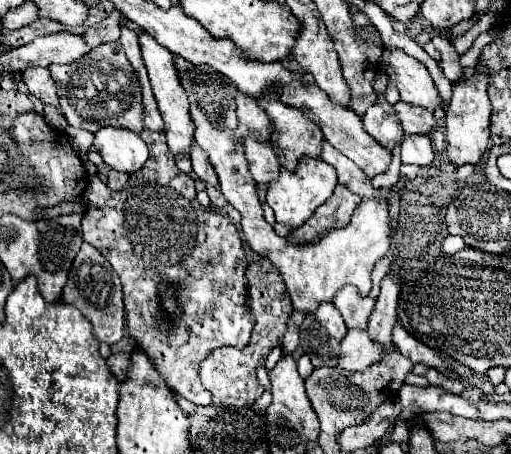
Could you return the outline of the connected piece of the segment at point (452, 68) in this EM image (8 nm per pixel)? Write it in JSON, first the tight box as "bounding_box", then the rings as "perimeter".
{"bounding_box":[425,27,465,85],"perimeter":[[[425,27],[429,33],[433,33],[433,45],[439,49],[439,53],[441,53],[441,69],[443,69],[443,73],[445,73],[445,77],[449,79],[449,83],[451,85],[455,85],[455,81],[463,81],[465,77],[463,77],[463,69],[461,69],[461,65],[459,65],[459,55],[455,53],[455,49],[453,49],[453,45],[447,41],[447,39],[443,39],[443,37],[439,37],[437,35],[437,31],[433,29],[433,27]]]}

